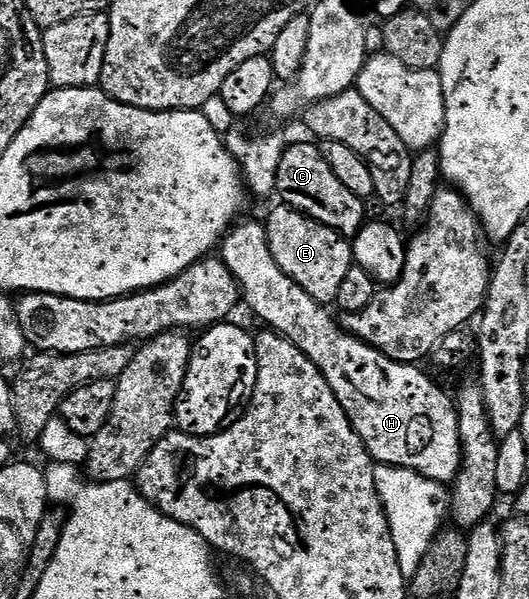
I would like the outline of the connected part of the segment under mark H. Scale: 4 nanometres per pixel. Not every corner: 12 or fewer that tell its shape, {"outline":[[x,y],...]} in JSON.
{"outline":[[261,221],[220,257],[245,305],[328,380],[375,463],[453,483],[455,399],[346,333]]}

